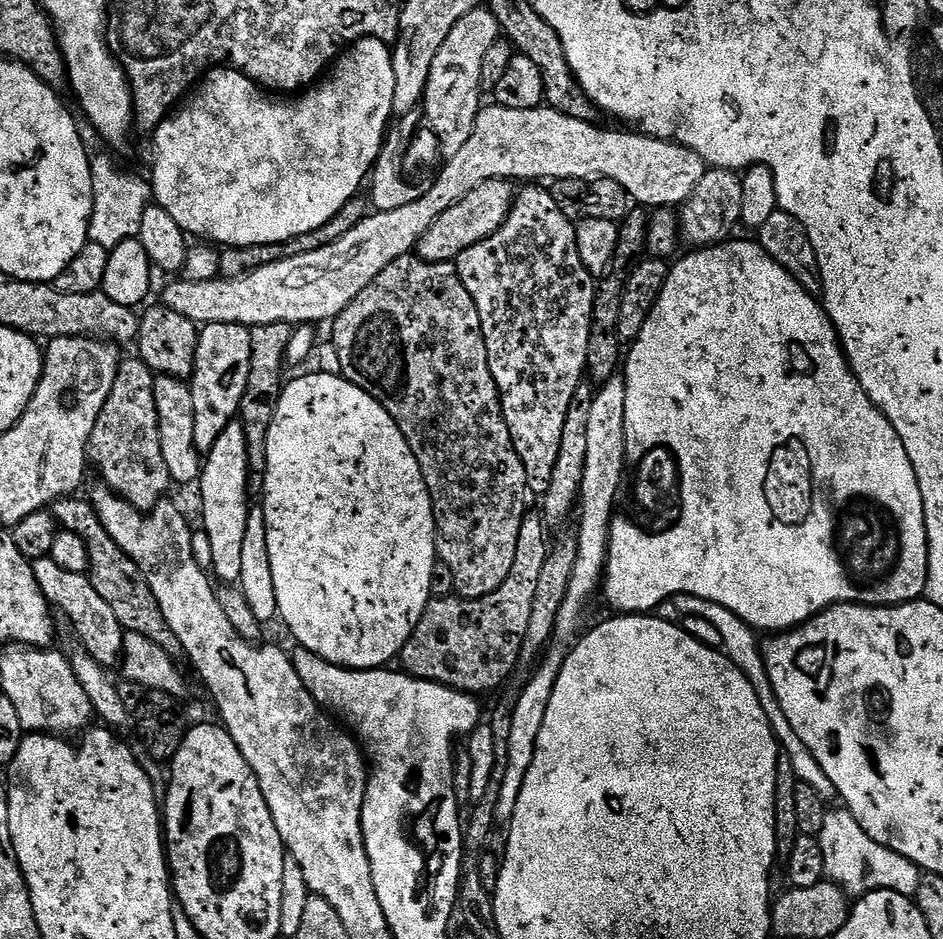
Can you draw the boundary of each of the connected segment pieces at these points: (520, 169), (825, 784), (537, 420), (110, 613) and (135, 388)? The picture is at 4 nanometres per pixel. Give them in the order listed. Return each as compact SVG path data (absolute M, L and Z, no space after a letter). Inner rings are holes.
M499 106L481 107L478 118L474 122L474 134L470 134L470 139L467 140L466 146L462 146L462 150L458 150L458 154L447 157L444 169L441 167L439 171L435 173L434 179L428 184L428 192L422 194L417 201L407 203L406 206L401 206L396 210L386 210L385 212L373 211L362 222L358 222L358 226L354 226L347 232L342 238L338 238L333 244L327 244L322 246L318 250L310 250L309 252L303 252L297 256L286 256L284 259L274 262L273 264L267 264L262 266L258 270L253 272L244 272L239 274L240 276L232 276L229 280L224 278L217 278L215 280L204 282L192 282L183 278L178 278L176 282L170 283L162 292L161 303L163 307L172 309L182 314L182 318L190 318L198 326L206 324L217 324L218 322L226 322L227 324L246 324L249 326L255 326L258 324L269 324L270 322L282 322L283 324L290 324L293 326L316 326L319 325L319 320L328 320L327 322L335 321L336 317L342 314L342 310L346 310L346 306L350 306L350 302L354 302L354 298L358 298L358 294L362 294L362 290L366 290L366 286L370 286L370 282L374 282L374 278L378 278L378 274L382 274L382 270L386 270L386 266L390 266L390 262L394 262L398 258L409 255L419 245L422 234L426 232L434 224L436 219L442 214L446 214L446 210L450 210L450 206L454 206L458 202L462 202L462 198L466 198L466 194L470 194L470 190L474 190L478 186L482 186L482 182L487 180L510 180L513 182L548 182L544 180L552 180L551 182L559 182L561 180L613 180L618 182L618 186L622 186L628 193L635 193L636 188L636 164L640 167L640 176L648 184L653 184L654 187L668 188L665 192L640 192L635 193L634 200L637 205L647 206L652 210L668 210L676 204L676 206L683 205L688 196L692 192L693 183L697 181L701 175L706 171L706 165L697 152L689 152L687 148L682 147L681 144L674 144L667 140L657 140L651 136L637 135L635 131L624 130L628 132L603 132L599 128L599 123L590 120L579 120L578 118L570 118L566 114L562 114L558 110L549 108L547 106L541 106L539 108L531 108L530 110L510 110L509 108L502 108Z
M691 598L690 604L692 607L696 607L693 608L692 612L694 616L706 618L715 629L720 631L724 630L721 633L723 649L731 663L735 665L736 668L742 670L745 678L747 678L747 681L750 682L754 688L754 692L758 695L762 710L765 711L766 718L771 724L773 736L776 737L781 751L786 752L788 756L790 756L797 781L811 786L824 804L835 803L839 799L839 796L834 784L830 781L830 778L826 777L826 774L823 773L822 766L818 766L817 759L810 754L805 743L794 733L790 722L786 721L786 716L782 712L781 707L778 706L778 700L773 692L773 688L770 686L768 672L765 670L762 648L760 642L756 640L757 633L734 613L724 613L723 608L716 603L712 603L706 599Z
M524 186L517 191L516 199L512 201L512 209L506 218L506 222L490 238L478 242L467 248L456 257L454 263L456 272L462 278L462 286L470 290L470 298L474 298L474 306L478 306L478 318L482 322L482 334L488 351L490 362L490 374L497 385L504 384L510 378L510 384L514 392L507 390L500 393L500 405L504 411L504 421L510 430L512 448L518 454L522 466L526 470L526 482L528 492L542 494L550 486L550 477L554 475L554 462L558 462L558 446L562 444L562 426L566 426L566 414L570 410L570 398L574 398L574 390L585 379L588 366L588 343L590 342L590 330L592 329L592 311L594 310L594 294L597 281L582 266L582 258L578 258L578 244L576 242L576 225L562 214L555 195L548 192L544 186Z
M50 558L33 560L32 573L42 594L48 599L49 605L57 613L60 611L72 623L72 628L76 631L77 638L80 639L77 640L79 647L86 649L99 664L119 665L124 650L125 630L118 622L118 618L114 618L114 610L110 610L110 606L106 606L102 594L98 594L98 590L94 590L92 581L88 579L87 575L83 572L62 570L62 566L58 566L58 562L54 562Z
M139 358L125 359L121 363L118 374L114 378L114 386L110 386L110 398L102 406L102 414L98 414L98 422L94 422L92 437L88 443L88 459L91 467L100 471L99 479L107 484L117 496L130 502L141 510L150 510L161 503L173 487L170 472L166 468L162 456L162 445L159 441L158 409L155 405L155 384L157 377Z

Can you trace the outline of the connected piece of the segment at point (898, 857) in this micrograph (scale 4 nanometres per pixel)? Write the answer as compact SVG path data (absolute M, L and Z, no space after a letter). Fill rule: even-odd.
M836 806L832 809L825 811L818 831L825 877L843 888L852 898L878 890L894 890L903 896L915 897L920 885L921 869L917 868L914 862L902 858L902 854L874 842L874 838L870 838L866 830L858 826L854 814L850 814L847 808Z

